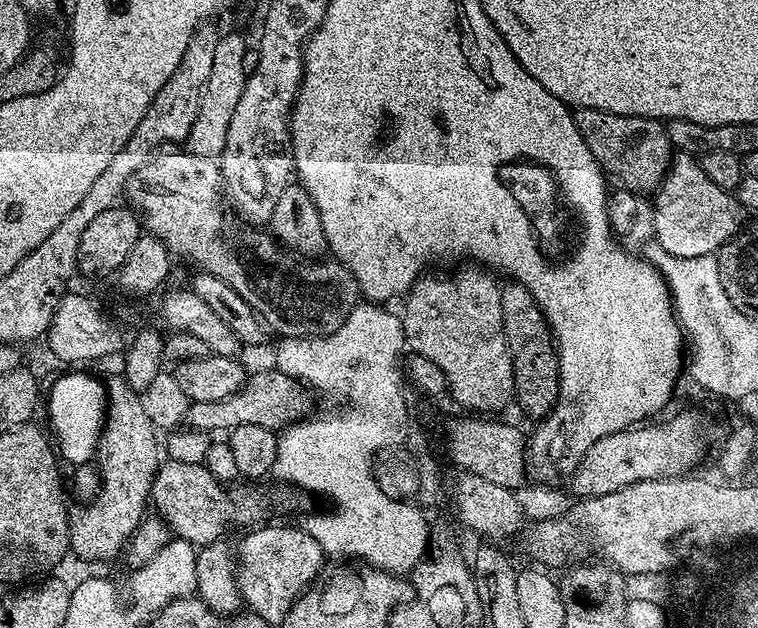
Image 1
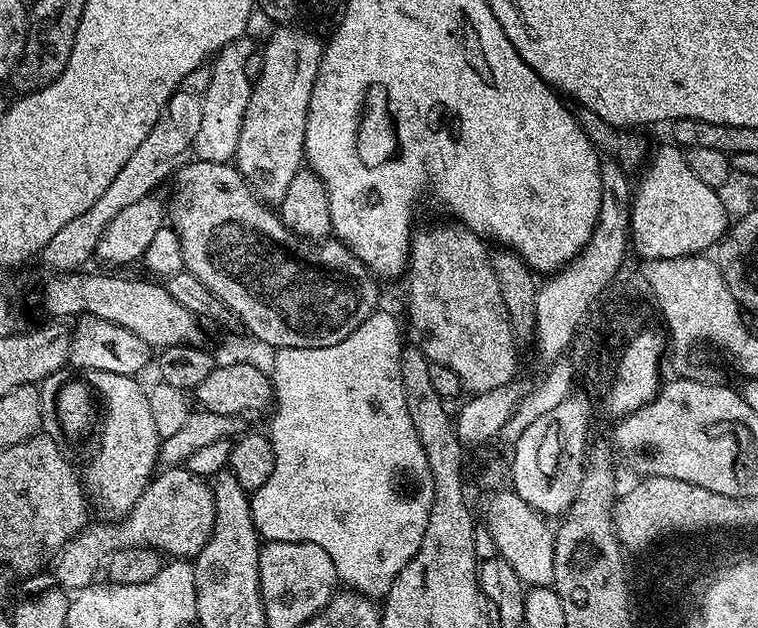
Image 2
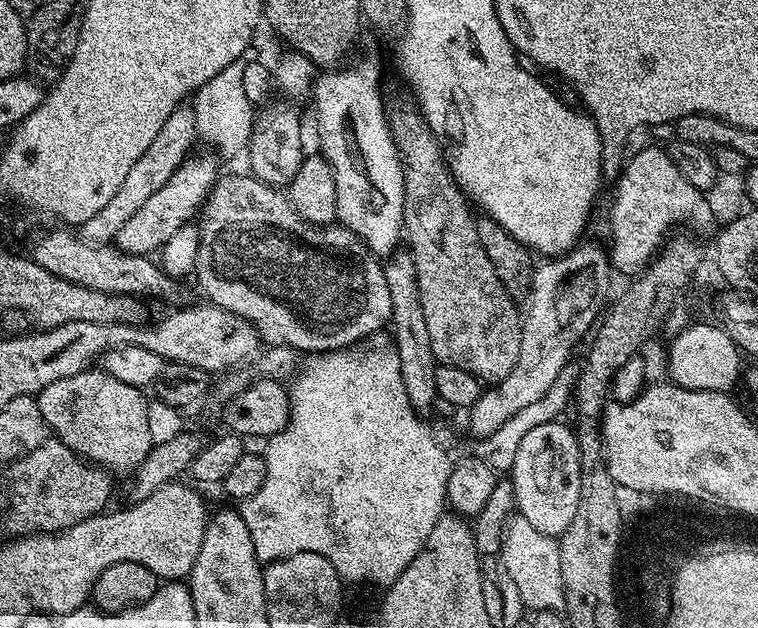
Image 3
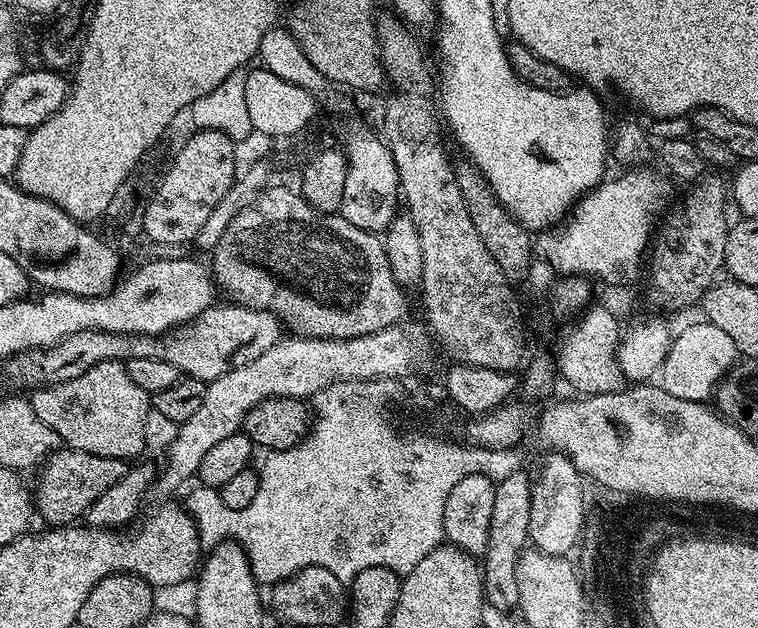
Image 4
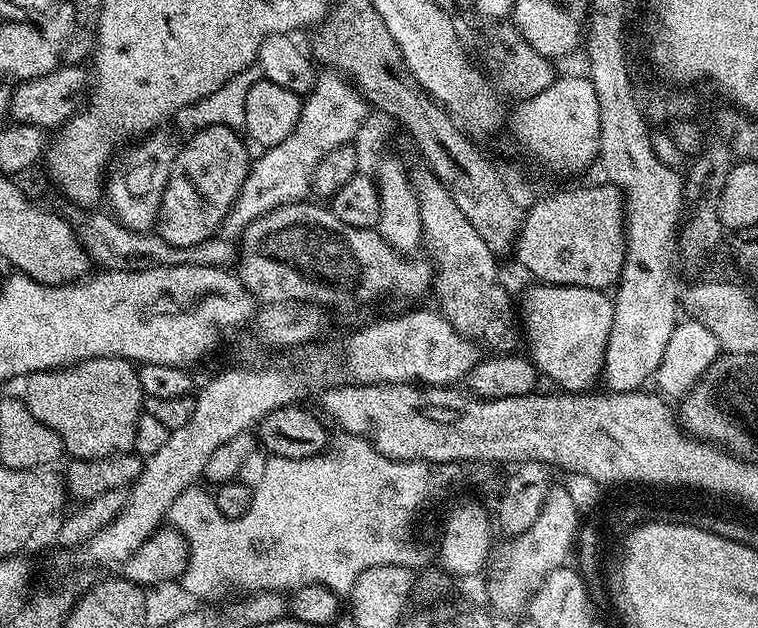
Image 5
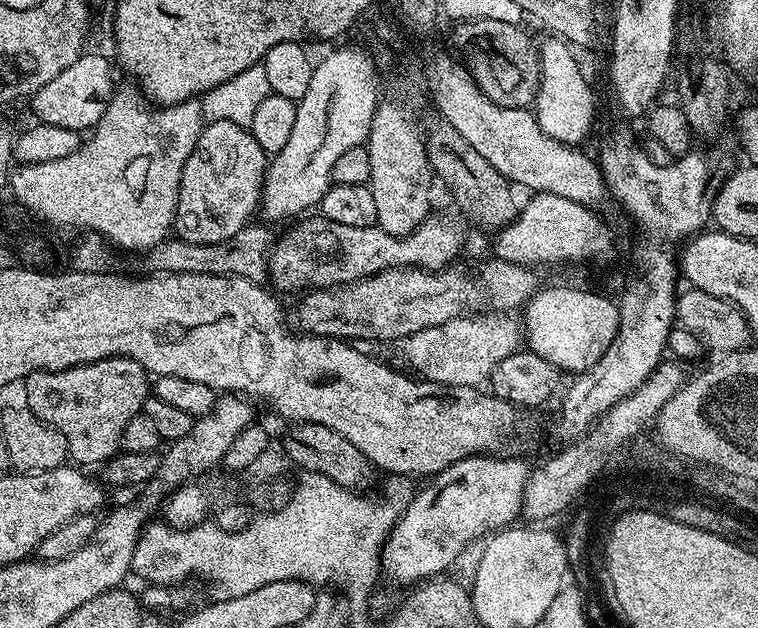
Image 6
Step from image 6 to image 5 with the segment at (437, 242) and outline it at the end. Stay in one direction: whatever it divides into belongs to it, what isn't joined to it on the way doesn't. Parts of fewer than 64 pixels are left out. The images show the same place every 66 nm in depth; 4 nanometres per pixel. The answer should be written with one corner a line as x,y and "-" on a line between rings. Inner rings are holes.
308,203
278,206
245,228
239,237
238,275
248,293
261,305
300,302
315,304
329,313
356,312
363,304
382,299
387,292
404,300
416,300
429,291
434,268
427,259
405,258
381,238
379,231
350,226
334,215
331,207

